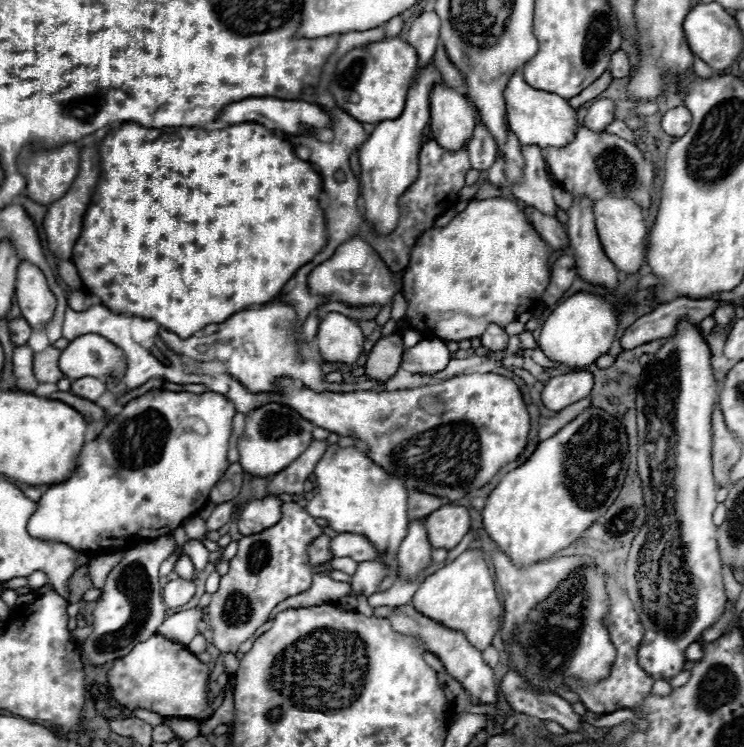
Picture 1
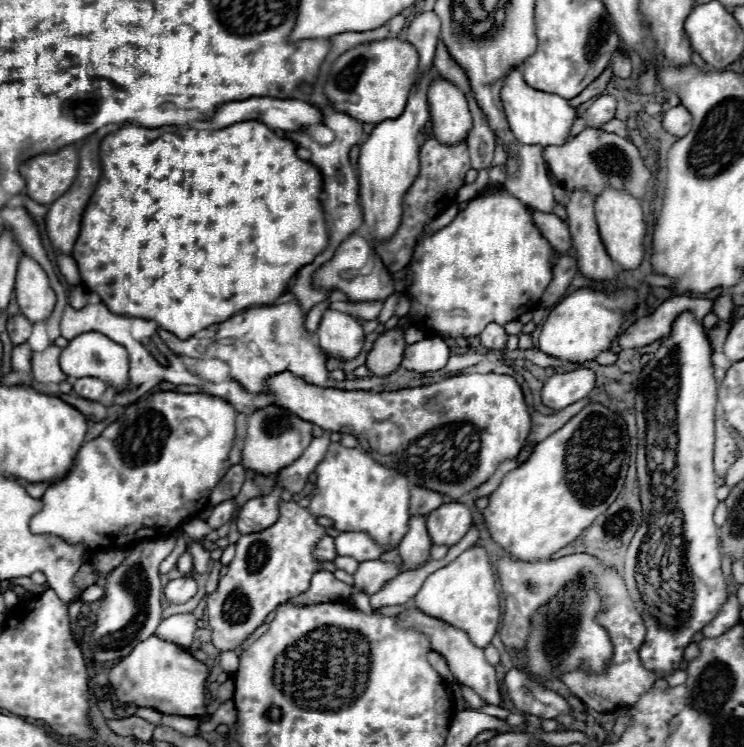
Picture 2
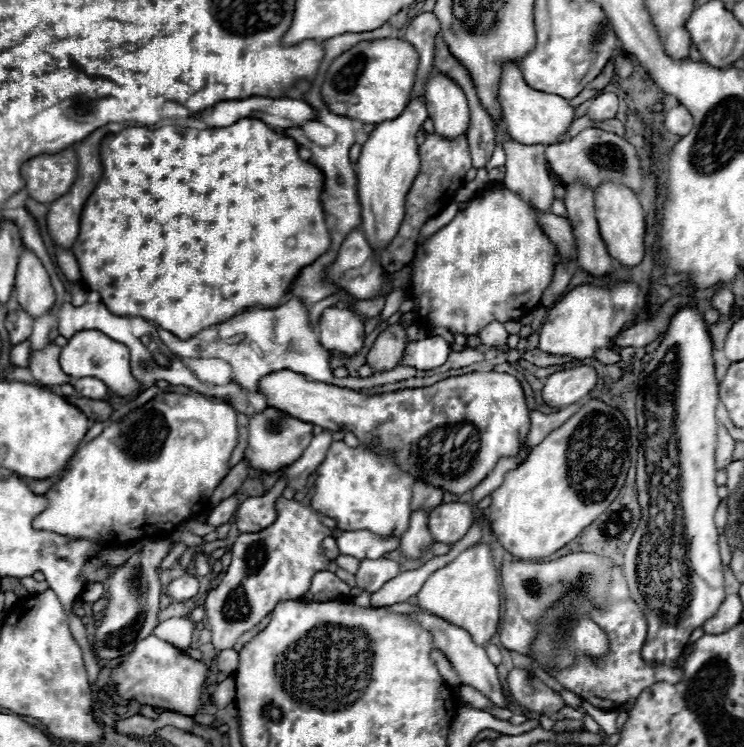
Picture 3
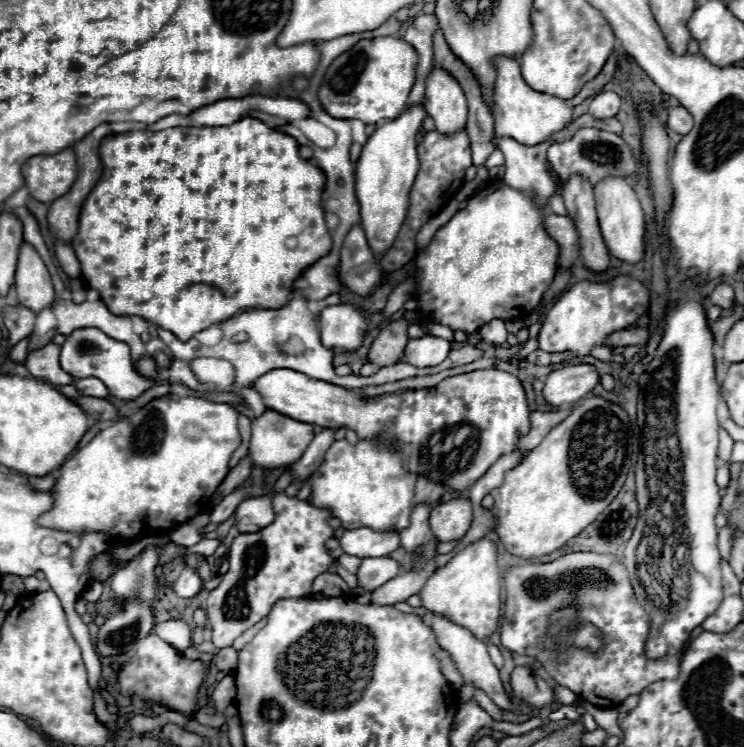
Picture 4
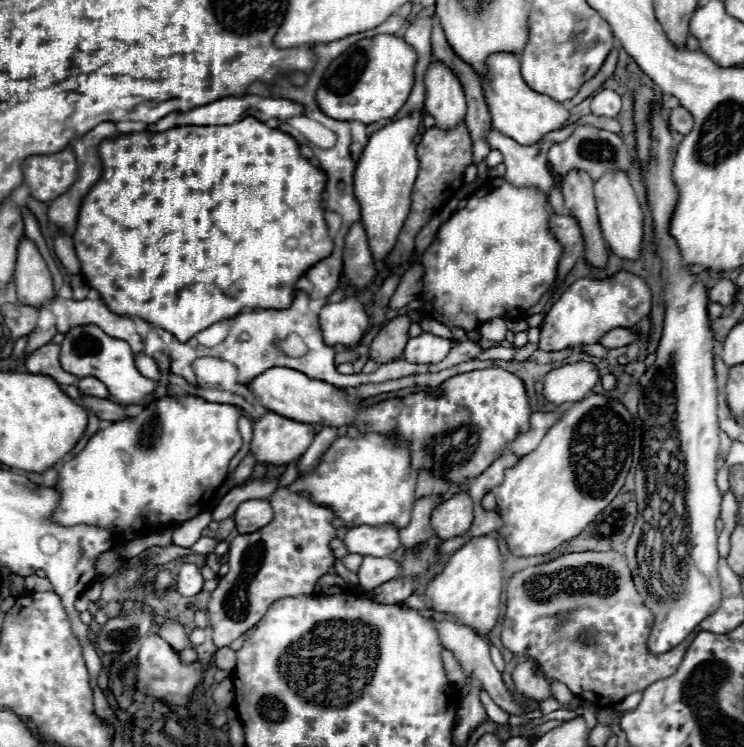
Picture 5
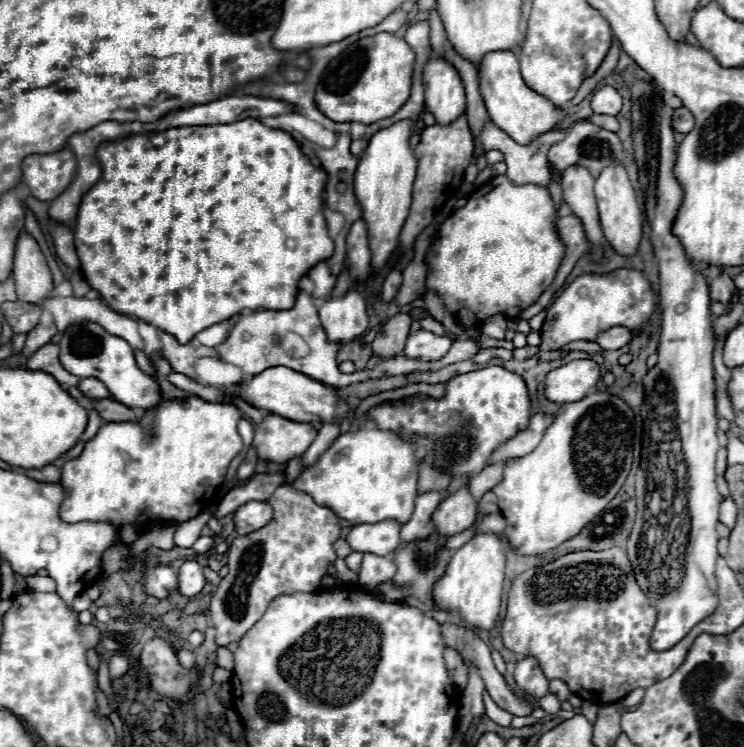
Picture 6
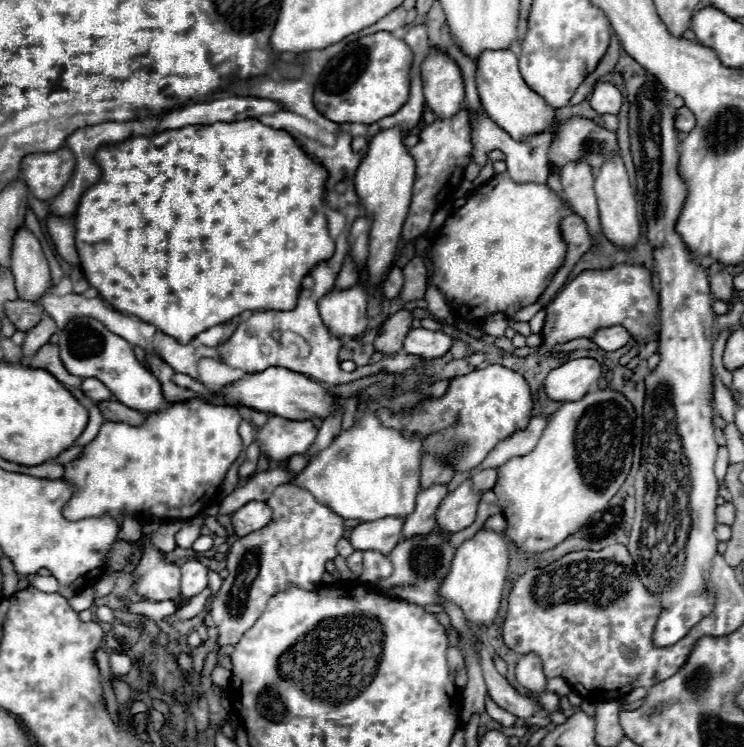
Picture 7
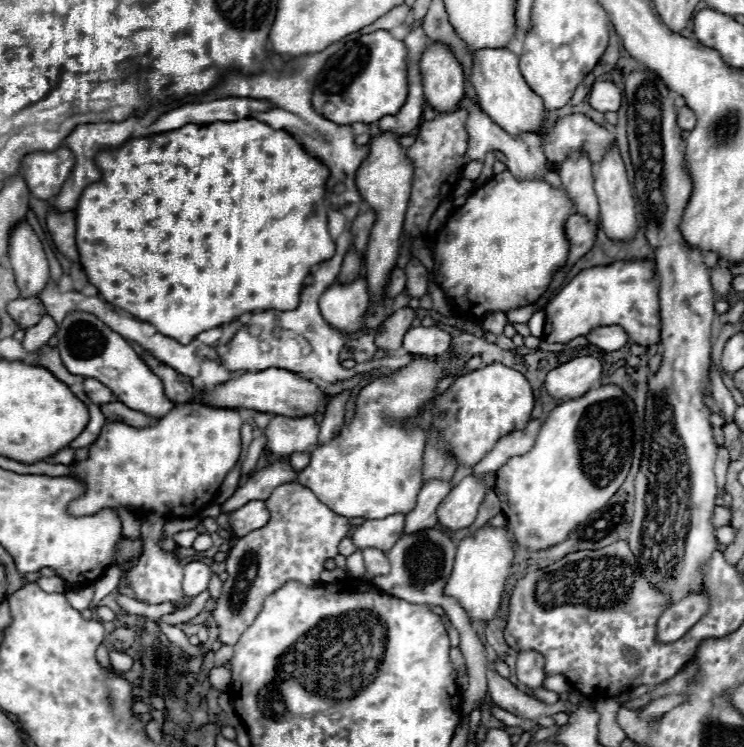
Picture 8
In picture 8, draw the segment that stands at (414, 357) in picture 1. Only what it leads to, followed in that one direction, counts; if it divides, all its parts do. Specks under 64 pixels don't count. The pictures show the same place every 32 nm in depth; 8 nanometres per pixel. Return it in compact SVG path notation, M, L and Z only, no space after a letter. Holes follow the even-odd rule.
M414 326L404 336L404 348L410 354L442 356L450 348L452 336L438 326Z

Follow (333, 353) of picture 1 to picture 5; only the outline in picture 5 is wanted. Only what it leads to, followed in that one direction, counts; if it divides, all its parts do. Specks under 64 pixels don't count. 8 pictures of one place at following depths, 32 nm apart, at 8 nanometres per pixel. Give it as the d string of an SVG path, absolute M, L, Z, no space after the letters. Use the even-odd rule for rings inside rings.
M350 294L340 302L322 306L320 326L326 344L330 346L354 346L368 330L368 316L358 294Z

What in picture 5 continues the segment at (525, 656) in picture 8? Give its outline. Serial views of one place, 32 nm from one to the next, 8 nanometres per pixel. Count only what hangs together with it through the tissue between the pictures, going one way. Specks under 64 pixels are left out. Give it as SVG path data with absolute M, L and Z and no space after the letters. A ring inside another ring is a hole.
M528 660L528 662L518 664L516 670L512 672L512 678L514 678L516 690L518 690L520 694L524 694L528 700L542 702L544 698L552 696L552 694L550 694L550 684L548 684L548 680L542 676L542 672L538 670L538 666L536 666L534 660Z

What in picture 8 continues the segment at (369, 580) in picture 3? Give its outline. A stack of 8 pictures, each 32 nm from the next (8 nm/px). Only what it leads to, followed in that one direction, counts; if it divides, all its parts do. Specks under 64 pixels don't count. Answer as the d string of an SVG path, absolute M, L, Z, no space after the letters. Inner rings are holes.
M364 548L362 554L364 554L364 562L366 562L364 580L372 580L378 574L388 574L390 572L388 558L386 558L386 554L382 550L378 550L378 548Z

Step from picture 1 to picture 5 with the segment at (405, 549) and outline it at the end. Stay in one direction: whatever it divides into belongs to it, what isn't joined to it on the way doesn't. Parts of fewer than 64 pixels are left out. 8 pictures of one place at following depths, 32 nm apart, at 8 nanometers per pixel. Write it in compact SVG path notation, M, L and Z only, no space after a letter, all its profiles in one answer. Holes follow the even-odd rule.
M424 496L416 500L410 524L400 530L402 546L414 546L414 542L426 542L434 534L430 526L430 514L440 504L440 500L442 496Z

